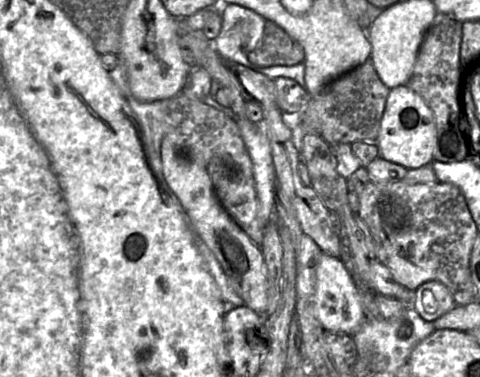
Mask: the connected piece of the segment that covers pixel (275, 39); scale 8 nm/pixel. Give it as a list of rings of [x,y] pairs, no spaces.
[[[265,20],[264,33],[254,54],[251,61],[259,66],[293,66],[305,59],[302,45],[270,20]]]

